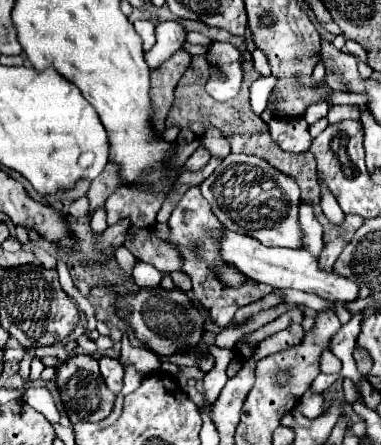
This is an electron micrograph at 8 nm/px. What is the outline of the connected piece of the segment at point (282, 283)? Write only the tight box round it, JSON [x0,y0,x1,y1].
[222,229,358,301]

